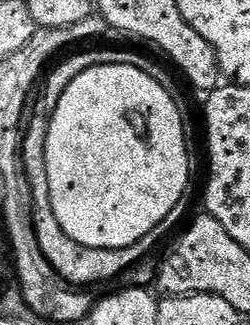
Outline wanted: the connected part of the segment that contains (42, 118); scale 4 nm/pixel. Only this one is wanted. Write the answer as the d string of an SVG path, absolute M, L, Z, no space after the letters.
M84 50L81 54L71 54L67 55L69 58L65 62L57 61L51 67L52 75L50 75L50 70L47 75L48 83L46 83L47 78L43 83L44 91L42 91L43 86L39 91L40 99L38 99L38 94L31 107L30 121L27 123L28 131L23 131L22 134L22 153L24 155L24 171L34 196L34 228L38 236L38 248L42 248L42 256L46 256L50 268L54 268L54 272L58 272L58 276L62 276L62 280L66 280L71 286L93 288L92 286L100 286L103 282L114 281L119 274L124 274L131 266L138 265L179 224L180 218L179 213L173 212L170 216L166 216L166 220L162 220L162 224L158 224L158 228L146 232L146 236L142 236L142 240L138 240L126 248L114 248L113 250L86 248L82 244L78 244L78 240L70 240L70 236L66 236L66 232L62 232L62 224L58 224L58 216L54 216L54 204L50 200L50 176L46 176L46 136L50 132L50 120L54 116L54 108L58 108L58 100L62 100L62 92L66 92L66 88L70 88L70 84L74 84L74 80L78 80L78 76L82 76L82 72L95 66L133 66L146 72L146 76L158 80L158 84L162 84L162 88L166 88L166 92L170 92L178 112L186 120L191 119L192 102L188 99L189 91L182 85L181 79L167 65L165 65L166 67L159 66L154 59L147 58L146 55L139 54L136 50Z

